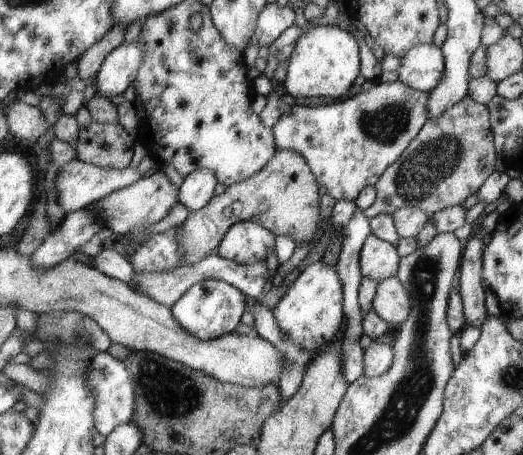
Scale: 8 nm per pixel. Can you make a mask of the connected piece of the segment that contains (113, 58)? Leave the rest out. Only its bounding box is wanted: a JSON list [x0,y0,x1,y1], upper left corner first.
[94,41,144,97]

